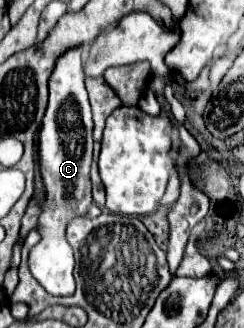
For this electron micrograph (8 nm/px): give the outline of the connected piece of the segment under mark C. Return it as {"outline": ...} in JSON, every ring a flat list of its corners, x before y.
{"outline":[[70,47,64,51,52,69,48,79,50,99,48,109,38,133,38,153,40,153,40,173,46,183,46,203,40,217,40,233,56,235,64,233,68,221,84,215,92,203,90,187,90,163,92,163,92,113,88,103,88,93,82,77,82,47]]}

